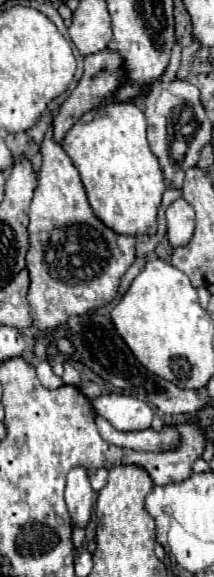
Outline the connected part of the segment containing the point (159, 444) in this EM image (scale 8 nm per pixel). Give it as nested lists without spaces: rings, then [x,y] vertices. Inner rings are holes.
[[[97,417],[97,429],[107,443],[123,449],[133,449],[133,451],[151,451],[151,453],[173,451],[181,443],[181,433],[175,427],[163,427],[161,431],[147,429],[147,431],[121,433],[115,431],[111,423],[107,423],[107,419]]]

